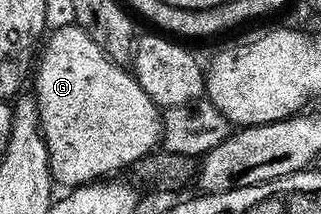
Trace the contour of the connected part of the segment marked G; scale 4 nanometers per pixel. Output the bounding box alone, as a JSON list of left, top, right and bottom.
[32,24,162,187]

